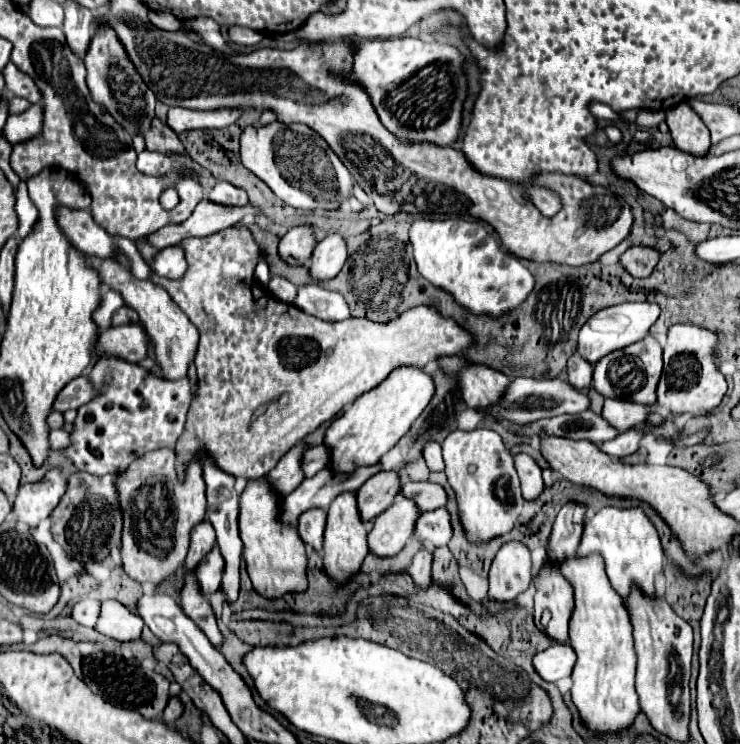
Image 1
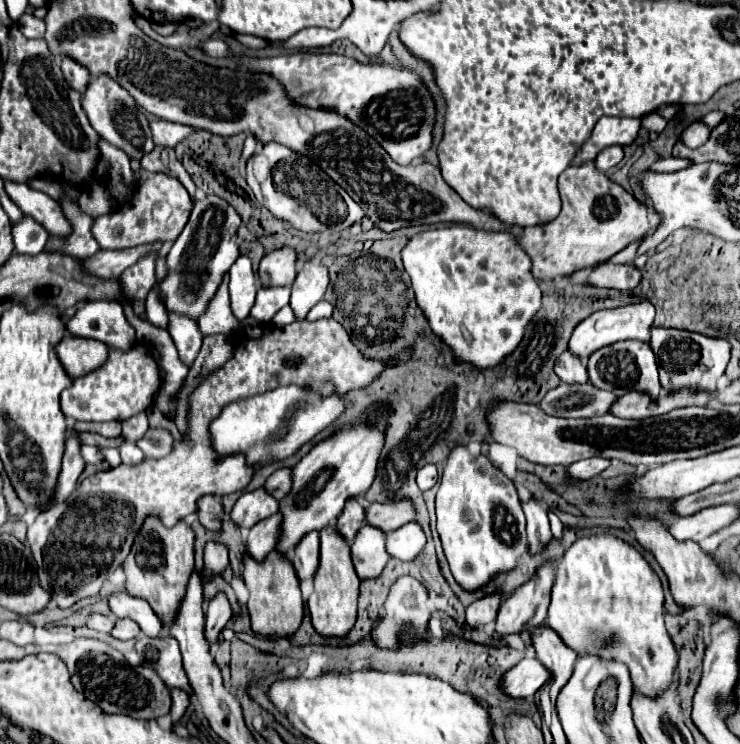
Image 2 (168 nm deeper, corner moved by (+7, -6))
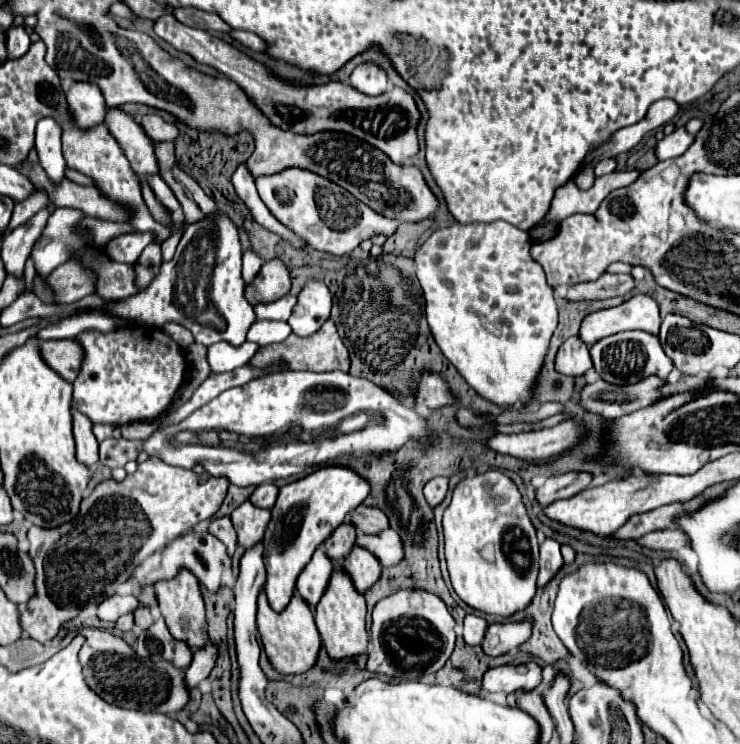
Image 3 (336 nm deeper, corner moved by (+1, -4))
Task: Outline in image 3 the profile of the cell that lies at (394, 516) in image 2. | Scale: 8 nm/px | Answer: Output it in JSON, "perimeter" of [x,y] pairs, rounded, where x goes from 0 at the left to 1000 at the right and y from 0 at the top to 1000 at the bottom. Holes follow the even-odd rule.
{"perimeter":[[[492,677],[484,680],[484,685],[476,688],[473,699],[492,718],[514,718],[516,712],[527,710],[524,694],[514,683],[503,683],[503,680],[492,680]]]}

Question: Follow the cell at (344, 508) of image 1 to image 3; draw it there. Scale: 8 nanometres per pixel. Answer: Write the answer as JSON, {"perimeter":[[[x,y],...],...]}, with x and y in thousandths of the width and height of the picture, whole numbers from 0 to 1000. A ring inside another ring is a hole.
{"perimeter":[[[462,758],[451,761],[451,769],[446,774],[446,782],[441,788],[441,796],[435,798],[430,815],[427,815],[427,844],[432,849],[435,866],[443,874],[449,884],[478,884],[495,876],[497,868],[497,852],[495,852],[495,806],[492,801],[478,790],[478,782],[468,766],[462,766]]]}

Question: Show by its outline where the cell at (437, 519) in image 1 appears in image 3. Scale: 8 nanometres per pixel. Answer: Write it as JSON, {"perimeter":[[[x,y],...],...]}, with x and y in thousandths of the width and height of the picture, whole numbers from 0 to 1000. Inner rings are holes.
{"perimeter":[[[530,710],[519,712],[516,718],[505,718],[505,720],[486,718],[481,731],[505,739],[505,745],[511,745],[511,753],[516,755],[516,761],[541,758],[546,753],[546,745],[549,745],[541,718],[535,712],[530,712]]]}

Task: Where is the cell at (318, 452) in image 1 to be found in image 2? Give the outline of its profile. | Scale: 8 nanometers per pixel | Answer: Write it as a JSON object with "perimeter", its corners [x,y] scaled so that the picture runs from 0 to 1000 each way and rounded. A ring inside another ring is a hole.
{"perimeter":[[[378,629],[378,632],[373,632],[373,634],[359,645],[359,651],[357,651],[354,656],[357,656],[357,659],[362,659],[362,661],[365,661],[365,667],[373,667],[373,672],[378,672],[381,667],[386,667],[386,664],[389,664],[392,653],[395,653],[392,632]]]}

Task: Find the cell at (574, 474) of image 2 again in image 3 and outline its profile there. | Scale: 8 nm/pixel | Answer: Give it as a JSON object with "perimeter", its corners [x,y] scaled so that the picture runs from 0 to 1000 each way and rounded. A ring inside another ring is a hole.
{"perimeter":[[[762,634],[762,637],[751,637],[743,640],[735,653],[730,653],[724,659],[724,669],[732,680],[741,680],[751,672],[759,669],[773,669],[776,664],[786,661],[789,656],[795,656],[800,648],[800,637],[797,634]]]}

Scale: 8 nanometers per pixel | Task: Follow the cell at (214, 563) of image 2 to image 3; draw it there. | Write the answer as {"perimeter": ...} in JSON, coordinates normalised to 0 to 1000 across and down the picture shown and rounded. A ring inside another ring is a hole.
{"perimeter":[[[305,694],[305,696],[292,696],[292,699],[286,699],[281,715],[289,718],[289,720],[305,734],[305,739],[308,739],[311,747],[316,745],[316,739],[319,739],[319,715],[316,715],[314,702],[311,702],[308,694]]]}

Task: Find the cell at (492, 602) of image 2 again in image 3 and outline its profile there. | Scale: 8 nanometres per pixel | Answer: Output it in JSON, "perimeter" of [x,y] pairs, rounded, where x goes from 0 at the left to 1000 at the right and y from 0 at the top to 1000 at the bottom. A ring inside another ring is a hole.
{"perimeter":[[[632,825],[627,831],[627,860],[635,866],[635,868],[646,868],[651,860],[654,860],[654,852],[657,852],[657,833],[643,828],[643,825]]]}

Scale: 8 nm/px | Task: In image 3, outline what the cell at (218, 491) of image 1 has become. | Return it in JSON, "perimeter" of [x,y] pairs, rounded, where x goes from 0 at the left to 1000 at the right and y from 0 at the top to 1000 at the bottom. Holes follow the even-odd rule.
{"perimeter":[[[278,863],[278,868],[273,868],[273,874],[265,874],[262,887],[259,887],[257,898],[251,901],[251,911],[249,911],[251,925],[268,922],[268,917],[276,914],[286,903],[295,882],[297,882],[297,876],[289,863]]]}

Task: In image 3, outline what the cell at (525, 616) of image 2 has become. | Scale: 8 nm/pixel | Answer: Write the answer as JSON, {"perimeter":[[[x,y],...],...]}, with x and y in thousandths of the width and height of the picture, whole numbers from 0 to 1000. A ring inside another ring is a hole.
{"perimeter":[[[711,831],[705,836],[670,836],[657,847],[657,858],[651,871],[659,882],[676,882],[708,866],[719,852],[719,833]]]}

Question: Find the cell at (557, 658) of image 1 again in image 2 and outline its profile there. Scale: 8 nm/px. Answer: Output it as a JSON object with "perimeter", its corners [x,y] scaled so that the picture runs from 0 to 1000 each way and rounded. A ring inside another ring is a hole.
{"perimeter":[[[708,884],[695,898],[681,903],[676,927],[689,938],[716,938],[741,914],[738,898],[724,884]]]}

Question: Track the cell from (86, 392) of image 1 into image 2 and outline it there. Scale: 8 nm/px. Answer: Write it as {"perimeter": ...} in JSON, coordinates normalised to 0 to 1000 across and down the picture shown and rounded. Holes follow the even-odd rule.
{"perimeter":[[[184,460],[173,473],[149,468],[149,478],[135,495],[103,508],[97,519],[84,527],[81,543],[84,543],[86,559],[97,565],[165,567],[200,551],[208,540],[214,519],[216,519],[216,497],[205,478],[205,470],[197,462]]]}

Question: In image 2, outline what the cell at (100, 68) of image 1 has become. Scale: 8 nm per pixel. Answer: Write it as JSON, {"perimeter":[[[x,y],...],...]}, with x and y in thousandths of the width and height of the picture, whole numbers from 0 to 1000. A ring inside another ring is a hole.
{"perimeter":[[[146,102],[124,105],[111,129],[111,145],[114,145],[124,172],[132,177],[132,183],[141,185],[143,191],[149,191],[151,196],[168,202],[173,207],[173,212],[189,215],[189,210],[205,204],[208,191],[205,191],[200,161],[195,159],[192,148],[184,145],[184,137],[178,134],[178,129],[173,129],[173,124],[162,113],[157,113],[151,105],[146,105]]]}

